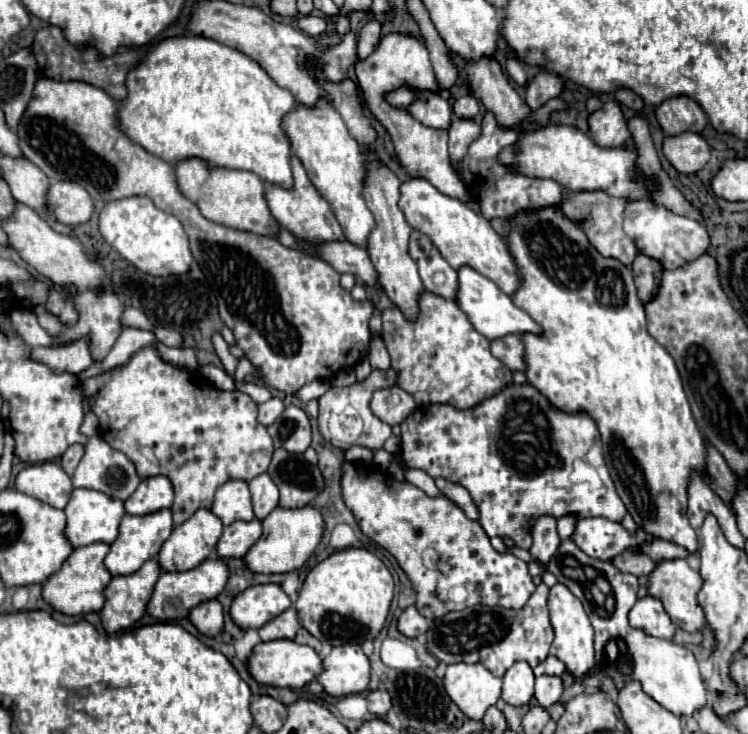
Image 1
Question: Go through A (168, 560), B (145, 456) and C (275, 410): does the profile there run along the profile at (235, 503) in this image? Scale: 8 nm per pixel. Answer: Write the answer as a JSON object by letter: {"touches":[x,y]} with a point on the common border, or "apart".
{"A":{"touches":[217,517]},"B":{"touches":[223,484]},"C":"apart"}

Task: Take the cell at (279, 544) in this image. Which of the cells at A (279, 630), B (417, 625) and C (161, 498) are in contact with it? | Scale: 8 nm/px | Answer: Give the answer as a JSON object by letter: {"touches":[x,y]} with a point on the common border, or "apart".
{"A":"apart","B":"apart","C":"apart"}

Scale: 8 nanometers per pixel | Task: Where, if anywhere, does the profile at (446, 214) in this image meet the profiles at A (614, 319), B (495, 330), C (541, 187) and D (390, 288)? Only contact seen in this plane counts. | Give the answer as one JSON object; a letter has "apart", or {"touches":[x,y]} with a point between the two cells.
{"A":{"touches":[515,263]},"B":{"touches":[486,278]},"C":{"touches":[484,216]},"D":{"touches":[402,210]}}

